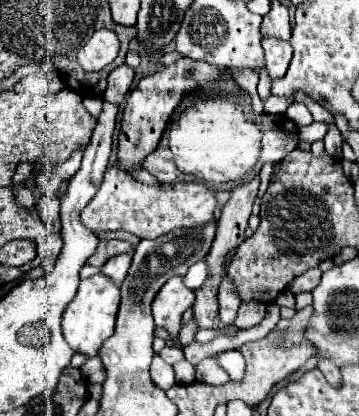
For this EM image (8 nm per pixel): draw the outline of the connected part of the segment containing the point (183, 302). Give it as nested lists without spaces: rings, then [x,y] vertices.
[[[171,277],[155,295],[151,303],[155,327],[165,327],[173,335],[173,343],[179,343],[181,315],[195,303],[195,291],[183,285],[183,277]]]

